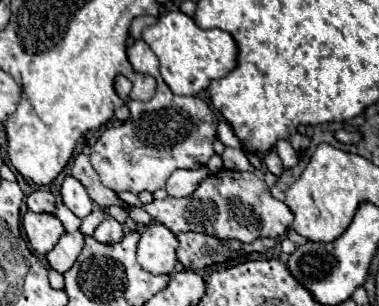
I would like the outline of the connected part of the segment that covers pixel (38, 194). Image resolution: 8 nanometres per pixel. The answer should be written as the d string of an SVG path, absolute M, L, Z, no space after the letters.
M36 189L28 195L26 199L28 207L34 211L34 213L54 213L56 209L56 201L54 201L54 195L50 191L44 191L44 189Z

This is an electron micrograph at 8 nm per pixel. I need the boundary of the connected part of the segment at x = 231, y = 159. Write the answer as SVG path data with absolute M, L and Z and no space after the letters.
M226 147L222 153L222 161L224 161L224 167L232 169L232 171L252 171L254 169L242 149Z

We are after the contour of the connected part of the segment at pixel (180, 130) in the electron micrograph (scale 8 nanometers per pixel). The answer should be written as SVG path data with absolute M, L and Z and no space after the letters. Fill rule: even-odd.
M134 41L128 47L128 59L134 65L138 73L150 73L158 81L156 95L150 101L130 101L130 115L134 119L124 121L118 127L108 127L100 139L90 147L90 161L92 167L98 171L100 181L120 193L140 193L156 189L162 189L176 169L200 169L208 163L208 159L214 155L212 143L216 139L216 125L218 117L208 107L206 101L200 97L188 97L188 95L176 95L170 91L170 87L162 81L158 73L158 59L152 53L152 49L142 41ZM144 103L144 105L134 105Z

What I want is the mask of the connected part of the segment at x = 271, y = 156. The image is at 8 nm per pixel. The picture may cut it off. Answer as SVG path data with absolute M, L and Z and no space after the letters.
M272 149L272 151L268 151L268 153L264 155L264 163L266 163L268 171L272 171L276 177L278 177L278 175L282 175L284 167L282 167L282 161L280 161L280 157L278 157L278 153L276 153L274 149Z

